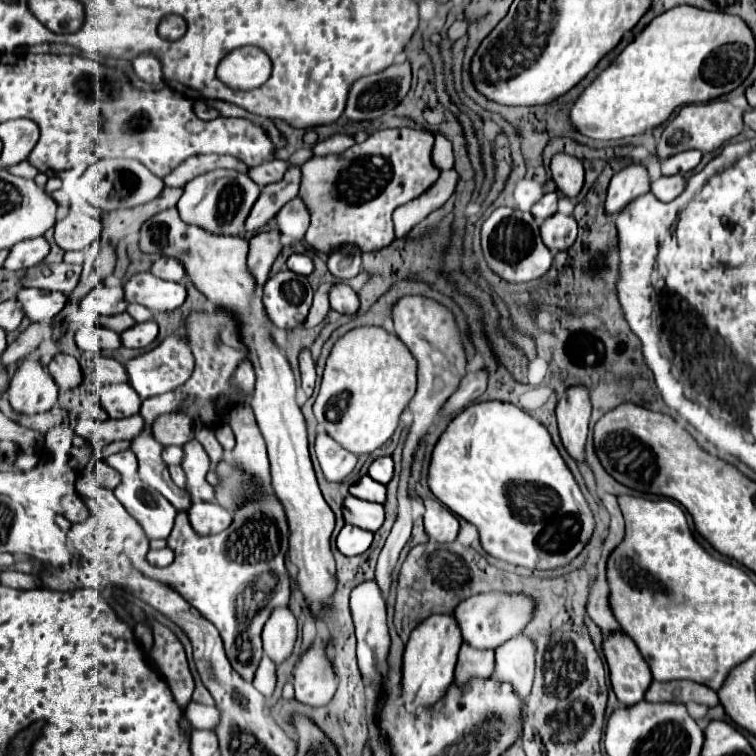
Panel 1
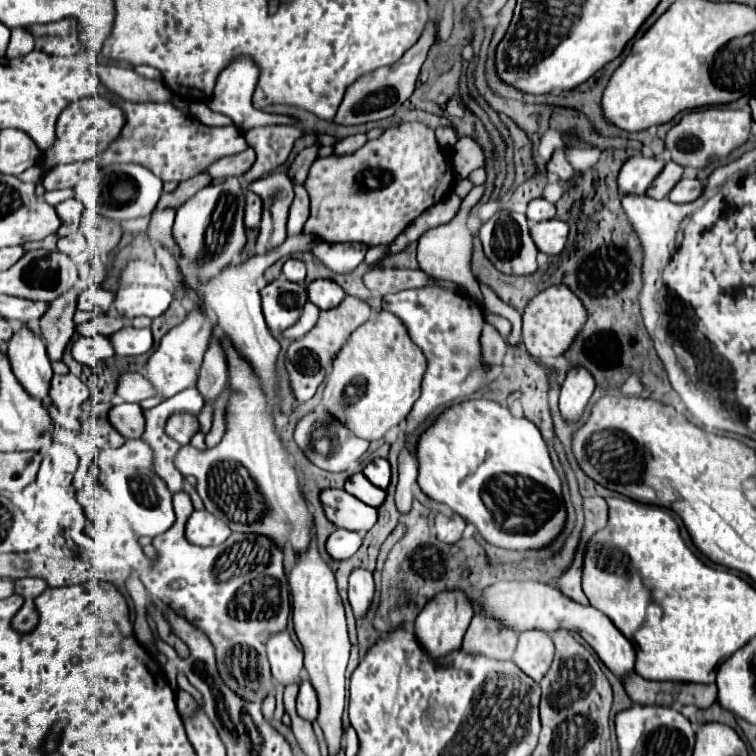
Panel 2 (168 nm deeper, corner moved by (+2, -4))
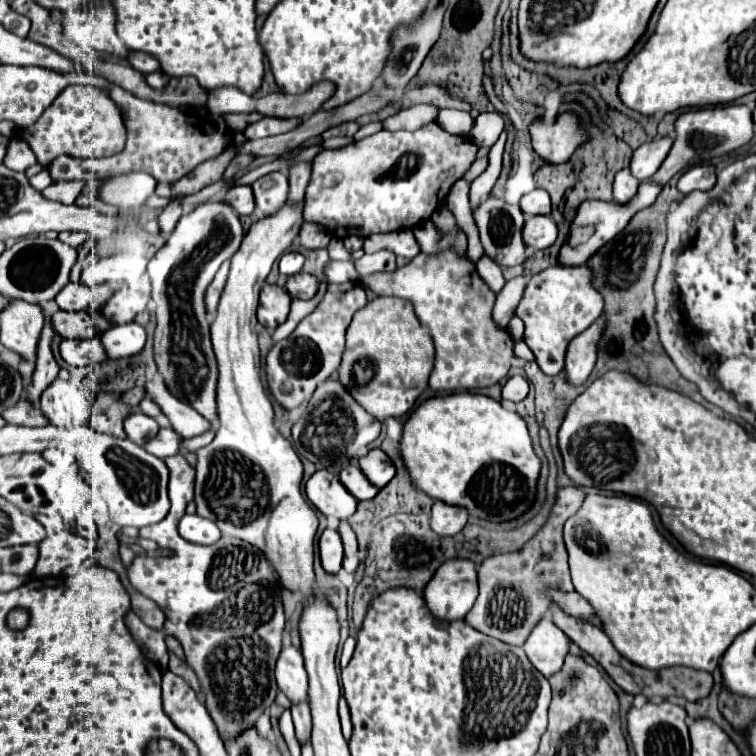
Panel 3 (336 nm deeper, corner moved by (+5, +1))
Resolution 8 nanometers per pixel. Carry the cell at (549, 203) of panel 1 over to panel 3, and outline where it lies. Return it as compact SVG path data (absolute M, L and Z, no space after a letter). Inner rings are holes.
M535 188L533 192L525 194L521 198L521 210L525 216L535 216L535 214L549 214L551 212L551 200L545 190Z

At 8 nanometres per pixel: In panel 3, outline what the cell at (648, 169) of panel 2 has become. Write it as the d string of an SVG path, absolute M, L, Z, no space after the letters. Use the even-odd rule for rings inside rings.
M657 136L653 142L645 142L643 146L639 146L633 152L633 160L629 164L631 174L641 182L649 180L663 164L663 158L669 154L671 144L673 144L673 138Z

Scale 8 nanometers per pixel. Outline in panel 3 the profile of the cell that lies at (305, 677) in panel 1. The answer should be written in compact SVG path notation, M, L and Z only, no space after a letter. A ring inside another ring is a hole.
M303 702L303 704L297 704L297 706L291 706L291 712L293 712L293 722L295 722L297 740L299 740L299 744L303 746L303 744L309 742L309 738L311 738L311 714L309 714L309 704Z

